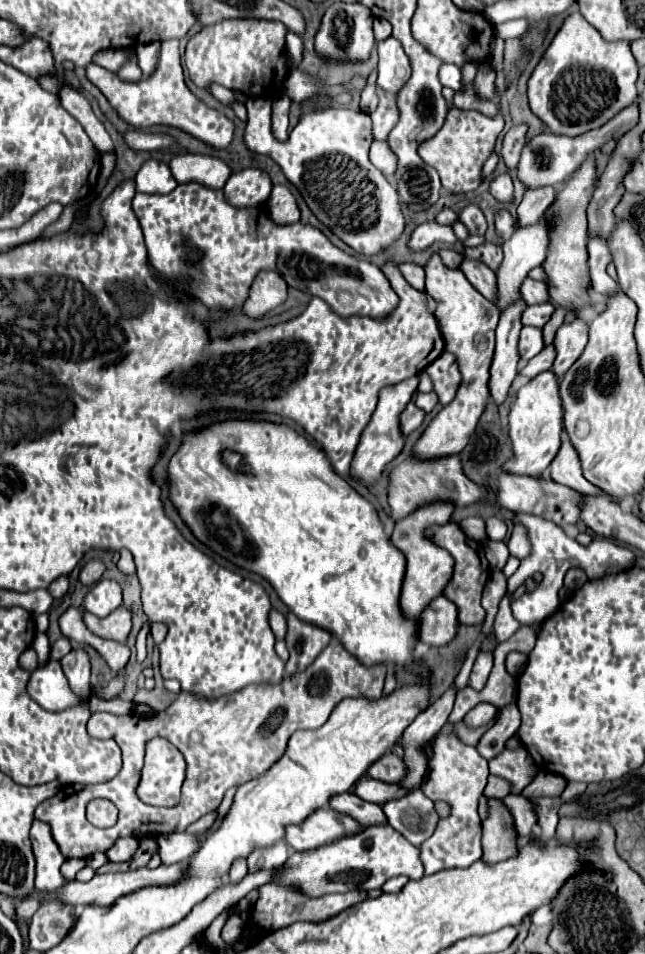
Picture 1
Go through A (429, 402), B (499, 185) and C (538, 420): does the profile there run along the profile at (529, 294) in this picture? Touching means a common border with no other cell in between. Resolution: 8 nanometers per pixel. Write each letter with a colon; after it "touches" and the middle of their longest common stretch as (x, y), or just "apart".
A: apart
B: apart
C: apart

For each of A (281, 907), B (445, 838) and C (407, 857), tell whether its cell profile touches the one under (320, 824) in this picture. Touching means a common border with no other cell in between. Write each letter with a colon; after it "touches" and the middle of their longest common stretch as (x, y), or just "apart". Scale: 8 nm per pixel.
A: apart
B: apart
C: touches (328, 844)

